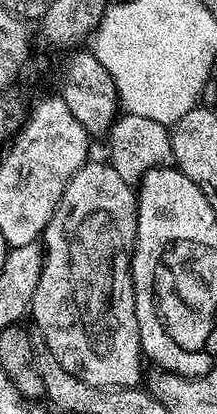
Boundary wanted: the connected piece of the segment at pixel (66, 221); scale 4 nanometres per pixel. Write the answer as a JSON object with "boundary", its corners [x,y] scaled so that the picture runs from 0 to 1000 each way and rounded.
{"boundary":[[[406,391],[336,420],[244,527],[189,563],[198,650],[134,756],[184,792],[281,884],[410,932],[627,935],[664,915],[668,862],[641,831],[641,780],[622,756],[622,696],[604,686],[604,606],[631,565],[631,464],[521,411],[507,391]]]}

